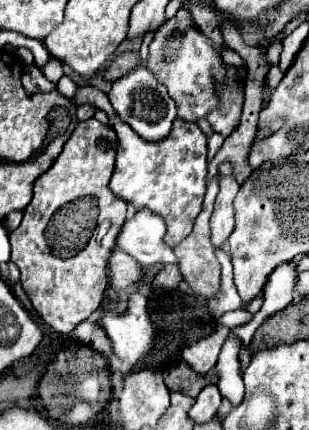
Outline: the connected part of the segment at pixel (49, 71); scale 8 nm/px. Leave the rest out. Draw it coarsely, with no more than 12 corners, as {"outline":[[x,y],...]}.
{"outline":[[49,58],[41,68],[43,76],[57,84],[59,82],[59,60]]}

